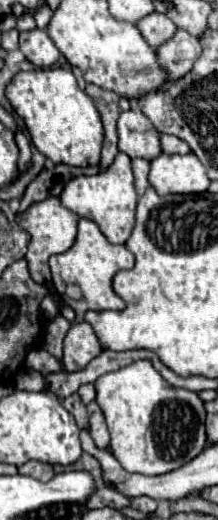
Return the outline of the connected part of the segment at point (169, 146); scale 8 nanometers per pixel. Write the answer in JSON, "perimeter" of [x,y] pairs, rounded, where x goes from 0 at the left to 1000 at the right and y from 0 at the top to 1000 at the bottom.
{"perimeter":[[[743,258],[734,273],[743,273],[743,292],[752,296],[862,296],[872,292],[872,281],[844,269],[826,269],[807,262],[780,262],[780,258]]]}

